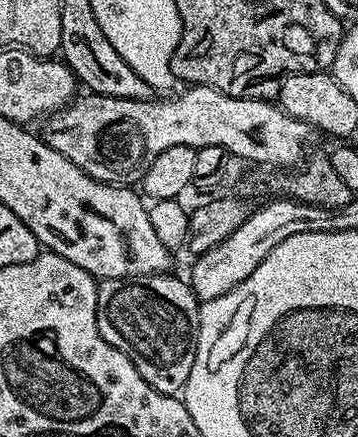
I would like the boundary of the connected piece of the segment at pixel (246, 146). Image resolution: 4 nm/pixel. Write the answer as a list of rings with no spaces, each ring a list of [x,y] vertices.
[[[203,84],[187,87],[185,91],[183,96],[174,96],[171,100],[125,100],[93,94],[79,95],[59,112],[51,112],[45,117],[44,139],[57,152],[64,154],[68,162],[76,162],[76,166],[80,166],[84,174],[96,178],[101,184],[119,186],[137,185],[148,166],[156,162],[156,154],[164,154],[164,150],[172,150],[172,146],[188,146],[195,150],[204,147],[223,147],[231,157],[239,156],[242,160],[251,160],[251,165],[277,166],[282,170],[289,169],[289,164],[298,166],[303,163],[308,152],[306,143],[310,140],[312,129],[309,124],[286,115],[277,103],[266,98],[236,98]]]

